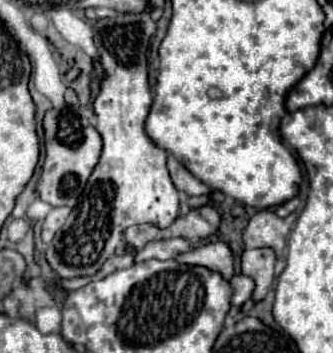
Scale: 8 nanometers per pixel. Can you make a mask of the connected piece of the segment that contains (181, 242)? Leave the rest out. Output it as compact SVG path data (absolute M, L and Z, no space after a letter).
M167 238L167 240L151 240L143 250L139 250L135 254L135 262L143 262L143 260L169 260L175 258L177 252L189 252L191 244L187 238Z

